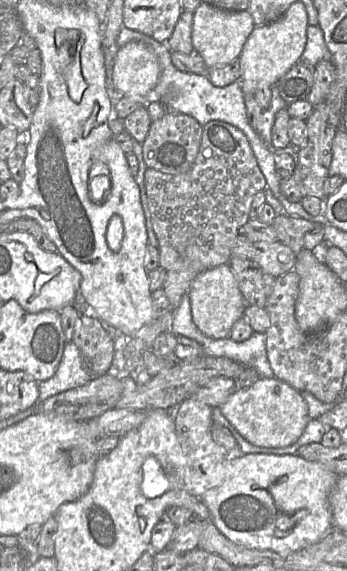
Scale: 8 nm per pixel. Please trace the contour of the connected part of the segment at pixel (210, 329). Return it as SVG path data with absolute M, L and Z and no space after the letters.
M228 264L200 273L191 284L189 297L193 322L205 336L213 339L227 338L247 306Z

